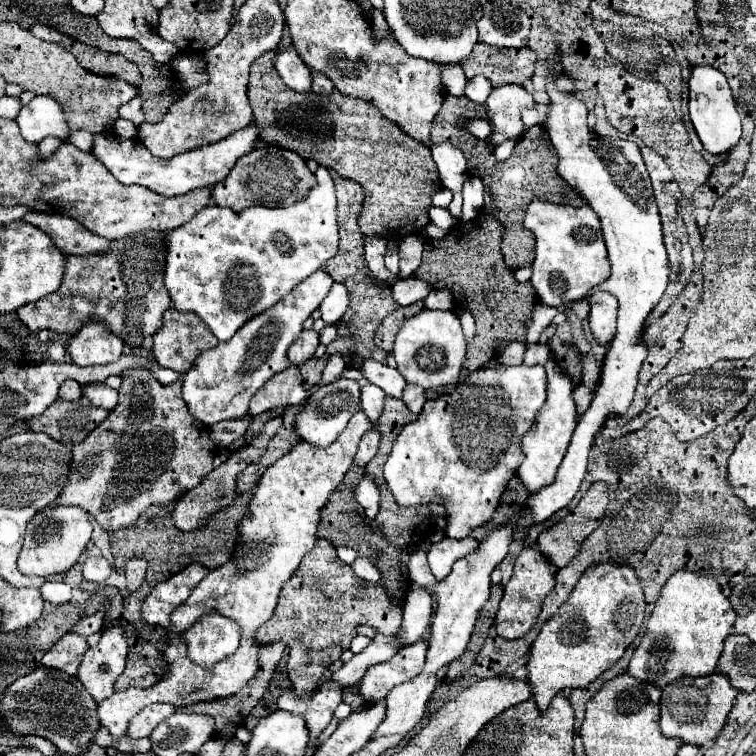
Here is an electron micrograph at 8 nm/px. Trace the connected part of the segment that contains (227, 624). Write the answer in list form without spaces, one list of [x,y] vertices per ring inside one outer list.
[[[209,611],[205,615],[199,617],[197,623],[193,623],[187,631],[185,631],[185,641],[187,641],[187,655],[193,663],[199,663],[201,667],[209,669],[213,665],[217,665],[219,661],[231,657],[237,647],[241,645],[241,627],[233,621],[227,619],[225,615],[217,613],[217,611]]]

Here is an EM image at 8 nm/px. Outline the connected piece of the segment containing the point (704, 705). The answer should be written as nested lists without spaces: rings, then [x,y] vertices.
[[[711,673],[709,677],[677,679],[661,691],[661,703],[659,703],[661,731],[665,737],[677,737],[683,743],[705,745],[721,733],[735,697],[737,689],[731,687],[729,679],[721,673]]]

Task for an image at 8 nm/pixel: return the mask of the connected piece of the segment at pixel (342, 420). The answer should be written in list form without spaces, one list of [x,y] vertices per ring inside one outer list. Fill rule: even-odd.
[[[337,379],[329,385],[319,387],[309,397],[305,409],[297,415],[297,433],[307,443],[327,447],[329,443],[333,443],[341,435],[341,431],[347,427],[349,419],[357,411],[361,411],[361,387],[359,387],[359,383],[353,379]]]

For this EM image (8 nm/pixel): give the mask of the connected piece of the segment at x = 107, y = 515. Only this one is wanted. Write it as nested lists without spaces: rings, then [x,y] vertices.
[[[135,367],[133,371],[125,371],[119,387],[119,403],[111,415],[95,427],[85,441],[73,445],[69,479],[65,491],[57,497],[57,505],[77,505],[91,513],[103,531],[117,533],[133,527],[141,511],[149,505],[167,505],[199,485],[201,479],[213,471],[215,455],[217,445],[209,437],[207,429],[189,415],[185,401],[181,399],[181,383],[161,385],[153,379],[151,371],[145,371],[145,367]]]

